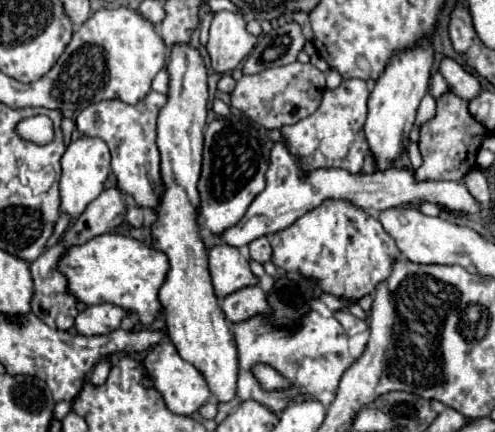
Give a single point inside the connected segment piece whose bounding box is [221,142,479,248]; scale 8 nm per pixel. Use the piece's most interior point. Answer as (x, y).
(287, 196)

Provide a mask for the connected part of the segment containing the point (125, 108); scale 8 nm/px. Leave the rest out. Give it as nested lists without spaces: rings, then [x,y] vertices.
[[[149,92],[143,102],[131,106],[121,100],[103,100],[99,104],[91,104],[79,112],[75,118],[77,130],[83,136],[101,138],[111,150],[111,170],[117,178],[117,186],[121,192],[129,194],[137,206],[155,210],[161,202],[165,192],[165,184],[161,178],[161,162],[159,162],[159,148],[155,144],[155,124],[157,114],[165,106],[167,96],[159,92]]]

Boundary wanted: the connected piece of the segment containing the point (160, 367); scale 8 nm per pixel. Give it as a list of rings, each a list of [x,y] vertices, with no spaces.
[[[163,342],[163,344],[157,344],[155,348],[151,348],[149,354],[143,358],[143,368],[149,374],[147,384],[163,396],[167,408],[173,414],[191,416],[209,400],[209,388],[207,388],[205,378],[197,372],[197,368],[193,364],[181,360],[177,348],[171,342]]]

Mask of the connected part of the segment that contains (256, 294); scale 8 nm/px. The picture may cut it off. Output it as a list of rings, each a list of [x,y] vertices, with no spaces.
[[[259,286],[241,288],[239,292],[233,292],[231,296],[223,298],[223,312],[227,320],[233,324],[263,314],[265,310],[267,310],[267,298]]]

